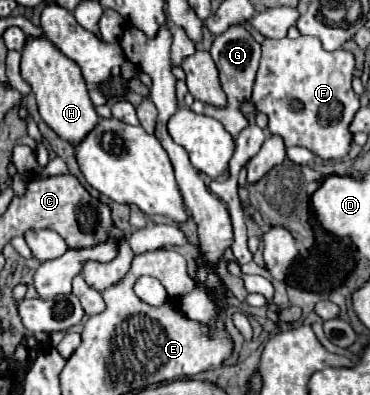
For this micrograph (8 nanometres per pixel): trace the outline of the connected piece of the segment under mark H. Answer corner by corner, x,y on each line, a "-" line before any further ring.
28,38
28,44
22,52
22,78
32,86
32,92
36,94
38,110
42,120
66,142
78,144
82,142
98,124
98,114
88,98
88,90
84,80
80,80
80,68
72,64
66,56
60,56
52,44
48,44
48,38

